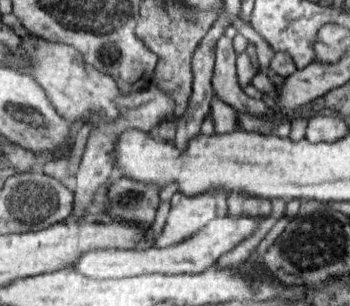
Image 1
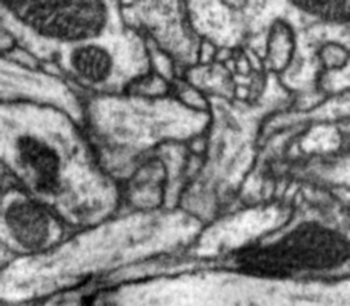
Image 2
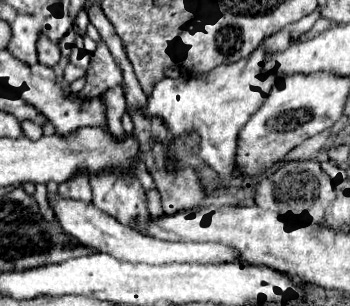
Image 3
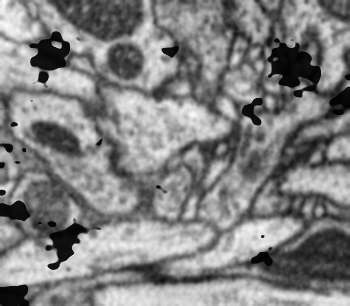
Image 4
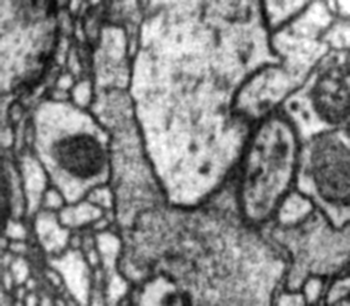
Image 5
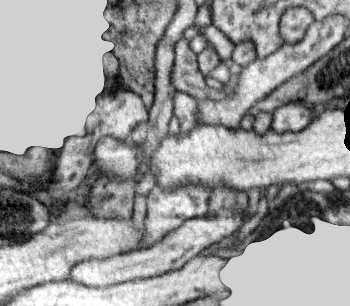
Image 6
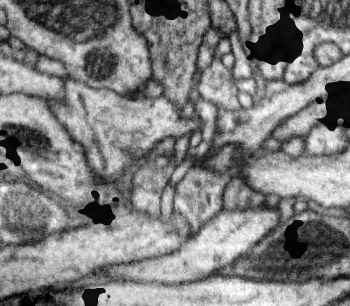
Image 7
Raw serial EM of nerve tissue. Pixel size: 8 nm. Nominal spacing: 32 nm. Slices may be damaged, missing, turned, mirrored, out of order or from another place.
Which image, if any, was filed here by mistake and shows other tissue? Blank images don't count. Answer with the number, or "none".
5

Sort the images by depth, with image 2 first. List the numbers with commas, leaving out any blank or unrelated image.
2, 4, 7, 3, 6, 1

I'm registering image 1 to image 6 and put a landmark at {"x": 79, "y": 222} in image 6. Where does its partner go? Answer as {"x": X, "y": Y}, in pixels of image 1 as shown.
{"x": 102, "y": 215}

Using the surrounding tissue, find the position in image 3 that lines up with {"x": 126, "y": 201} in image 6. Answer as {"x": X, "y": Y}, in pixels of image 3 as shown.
{"x": 169, "y": 199}

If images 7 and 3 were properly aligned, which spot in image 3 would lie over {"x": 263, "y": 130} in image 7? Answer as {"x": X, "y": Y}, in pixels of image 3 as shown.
{"x": 60, "y": 116}

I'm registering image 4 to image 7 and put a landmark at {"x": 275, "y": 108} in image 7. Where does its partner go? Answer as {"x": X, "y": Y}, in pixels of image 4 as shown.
{"x": 299, "y": 114}

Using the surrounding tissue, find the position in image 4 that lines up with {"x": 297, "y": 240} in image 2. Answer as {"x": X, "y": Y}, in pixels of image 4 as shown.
{"x": 317, "y": 249}

